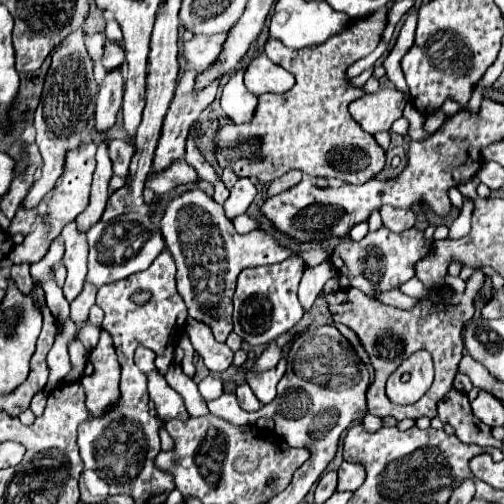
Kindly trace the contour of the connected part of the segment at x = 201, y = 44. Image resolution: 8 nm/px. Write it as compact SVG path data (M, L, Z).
M227 32L211 34L211 36L199 34L193 40L185 42L185 60L189 68L203 72L207 66L211 66L215 58L221 54L225 38L227 38Z

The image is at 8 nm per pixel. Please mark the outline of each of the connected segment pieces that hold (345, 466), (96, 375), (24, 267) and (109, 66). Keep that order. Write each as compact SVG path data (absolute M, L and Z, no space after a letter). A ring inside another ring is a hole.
M343 462L339 468L339 482L337 482L337 492L355 492L365 480L365 468L359 464Z
M101 332L99 344L89 352L81 384L87 392L87 408L93 416L101 416L119 398L121 366L113 342L107 332Z
M17 264L17 266L11 266L11 272L9 272L9 278L15 282L15 286L23 292L23 294L31 294L35 284L33 284L33 278L29 274L29 266L31 264Z
M107 42L105 44L105 54L103 54L103 66L105 70L113 70L121 66L121 46Z

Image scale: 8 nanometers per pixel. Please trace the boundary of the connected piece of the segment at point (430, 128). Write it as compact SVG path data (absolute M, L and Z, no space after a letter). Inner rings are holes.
M441 110L429 114L429 116L427 116L427 122L425 122L425 130L433 134L435 130L439 130L439 126L445 122L445 118L447 118L447 116L445 116Z

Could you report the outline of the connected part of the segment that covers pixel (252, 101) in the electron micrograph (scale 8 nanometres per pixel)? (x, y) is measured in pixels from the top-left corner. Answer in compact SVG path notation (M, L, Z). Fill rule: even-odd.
M254 57L246 59L237 68L237 72L229 78L229 82L225 84L225 88L221 92L221 108L225 110L225 114L235 124L249 122L249 120L253 120L253 114L255 114L257 98L245 88L243 80L245 68L247 68L247 64L253 59Z

